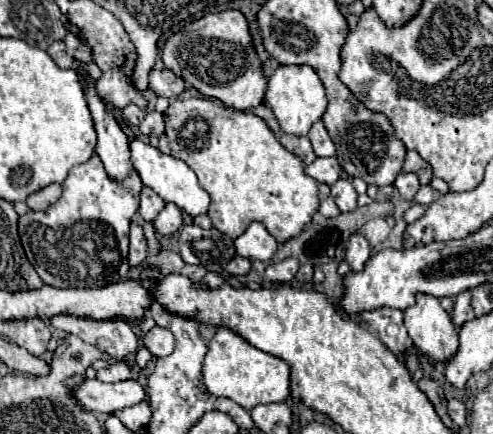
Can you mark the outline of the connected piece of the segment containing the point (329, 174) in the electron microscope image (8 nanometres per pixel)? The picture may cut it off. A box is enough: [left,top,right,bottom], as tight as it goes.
[304,156,342,186]

